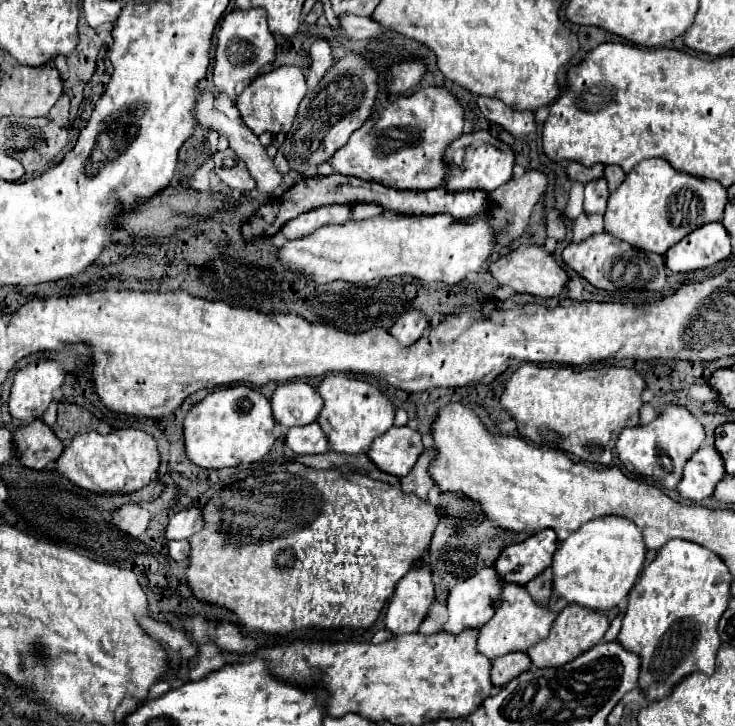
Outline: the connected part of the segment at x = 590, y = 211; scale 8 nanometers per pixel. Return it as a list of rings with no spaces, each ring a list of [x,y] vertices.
[[[604,179],[590,181],[586,185],[586,197],[584,197],[584,213],[586,215],[602,215],[606,211],[608,201],[608,187],[604,185]]]

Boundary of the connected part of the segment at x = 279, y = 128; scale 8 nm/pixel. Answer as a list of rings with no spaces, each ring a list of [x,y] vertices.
[[[276,67],[270,73],[258,75],[238,97],[236,97],[236,109],[246,123],[248,129],[252,129],[256,135],[260,133],[288,133],[292,127],[292,121],[296,117],[296,109],[306,93],[306,79],[302,75],[302,69],[298,67]]]

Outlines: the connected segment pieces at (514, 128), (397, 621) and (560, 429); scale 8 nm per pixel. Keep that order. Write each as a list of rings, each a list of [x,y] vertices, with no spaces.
[[[478,97],[476,103],[488,121],[502,125],[514,137],[524,139],[536,129],[532,111],[516,111],[514,107],[506,105],[496,97]]]
[[[426,565],[408,571],[388,605],[384,625],[392,635],[416,633],[434,601],[434,583]]]
[[[526,363],[506,383],[500,403],[512,413],[524,439],[540,447],[568,451],[590,463],[610,465],[620,431],[640,423],[644,389],[646,381],[626,367],[570,369]]]

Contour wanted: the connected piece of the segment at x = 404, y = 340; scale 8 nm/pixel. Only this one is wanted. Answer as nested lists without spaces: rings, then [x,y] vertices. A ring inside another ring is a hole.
[[[408,309],[404,311],[392,325],[390,333],[404,345],[412,345],[416,339],[420,339],[424,335],[424,329],[428,329],[428,321],[426,315],[418,309]]]

